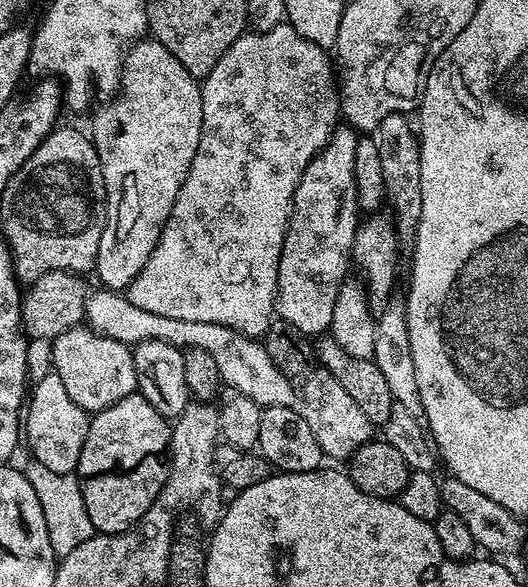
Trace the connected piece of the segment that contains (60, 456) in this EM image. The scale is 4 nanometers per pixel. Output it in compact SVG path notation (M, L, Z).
M51 372L41 382L34 384L27 408L23 413L23 437L29 440L32 460L51 467L51 471L73 473L79 463L79 453L83 451L83 441L87 439L90 414L79 403L71 400L63 387L63 379Z

